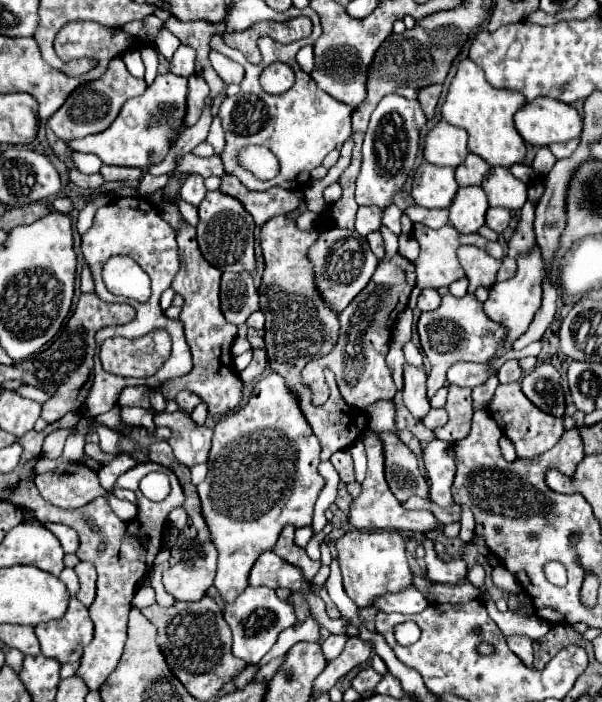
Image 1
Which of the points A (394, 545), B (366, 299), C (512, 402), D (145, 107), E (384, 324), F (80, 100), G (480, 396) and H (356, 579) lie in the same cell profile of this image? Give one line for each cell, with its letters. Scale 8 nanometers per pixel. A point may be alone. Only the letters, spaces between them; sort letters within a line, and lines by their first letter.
A H
B E
C
D
F
G

